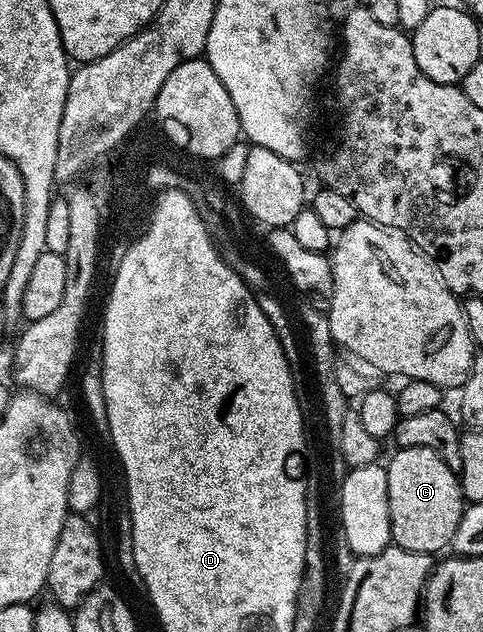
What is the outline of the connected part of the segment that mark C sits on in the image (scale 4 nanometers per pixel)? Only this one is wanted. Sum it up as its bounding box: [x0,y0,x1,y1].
[386,447,466,554]

